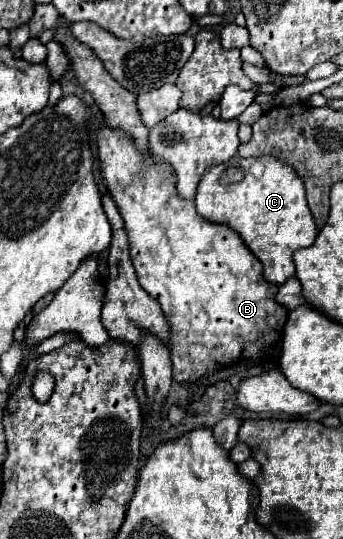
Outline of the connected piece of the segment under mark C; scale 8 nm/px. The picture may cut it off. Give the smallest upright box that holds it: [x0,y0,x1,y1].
[196,156,318,284]

